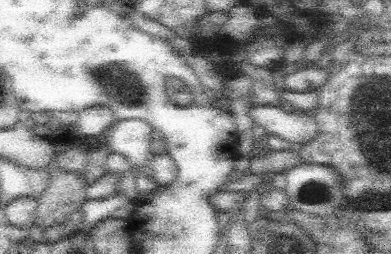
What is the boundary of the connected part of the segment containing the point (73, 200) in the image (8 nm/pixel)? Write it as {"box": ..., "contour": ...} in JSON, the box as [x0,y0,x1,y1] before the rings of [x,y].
{"box":[35,158,87,228],"contour":[[[57,158],[47,164],[49,168],[49,184],[45,192],[37,198],[37,212],[35,212],[35,226],[49,228],[63,224],[65,218],[79,206],[87,202],[87,180],[83,174],[65,172],[59,168]]]}

